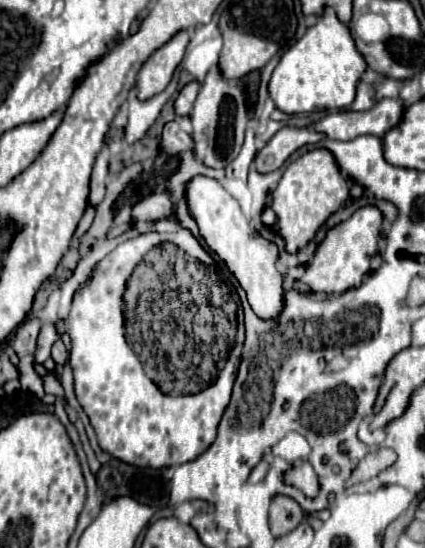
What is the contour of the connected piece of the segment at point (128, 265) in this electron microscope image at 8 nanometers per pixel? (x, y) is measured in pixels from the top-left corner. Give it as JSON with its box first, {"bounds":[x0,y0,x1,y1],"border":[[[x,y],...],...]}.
{"bounds":[68,229,242,469],"border":[[[186,229],[172,233],[144,233],[128,239],[94,267],[90,279],[76,291],[68,317],[68,333],[72,337],[70,365],[76,379],[76,397],[96,429],[100,447],[124,463],[154,469],[192,461],[214,441],[220,415],[230,401],[242,349],[240,335],[228,353],[230,359],[226,359],[226,365],[218,371],[214,383],[198,395],[166,399],[166,395],[142,375],[142,363],[130,347],[126,325],[122,323],[122,287],[126,287],[126,279],[130,279],[130,271],[142,261],[142,255],[146,255],[154,243],[166,243],[166,239],[178,243],[178,247],[188,255],[194,255],[194,259],[204,263],[210,263],[212,259]]]}

